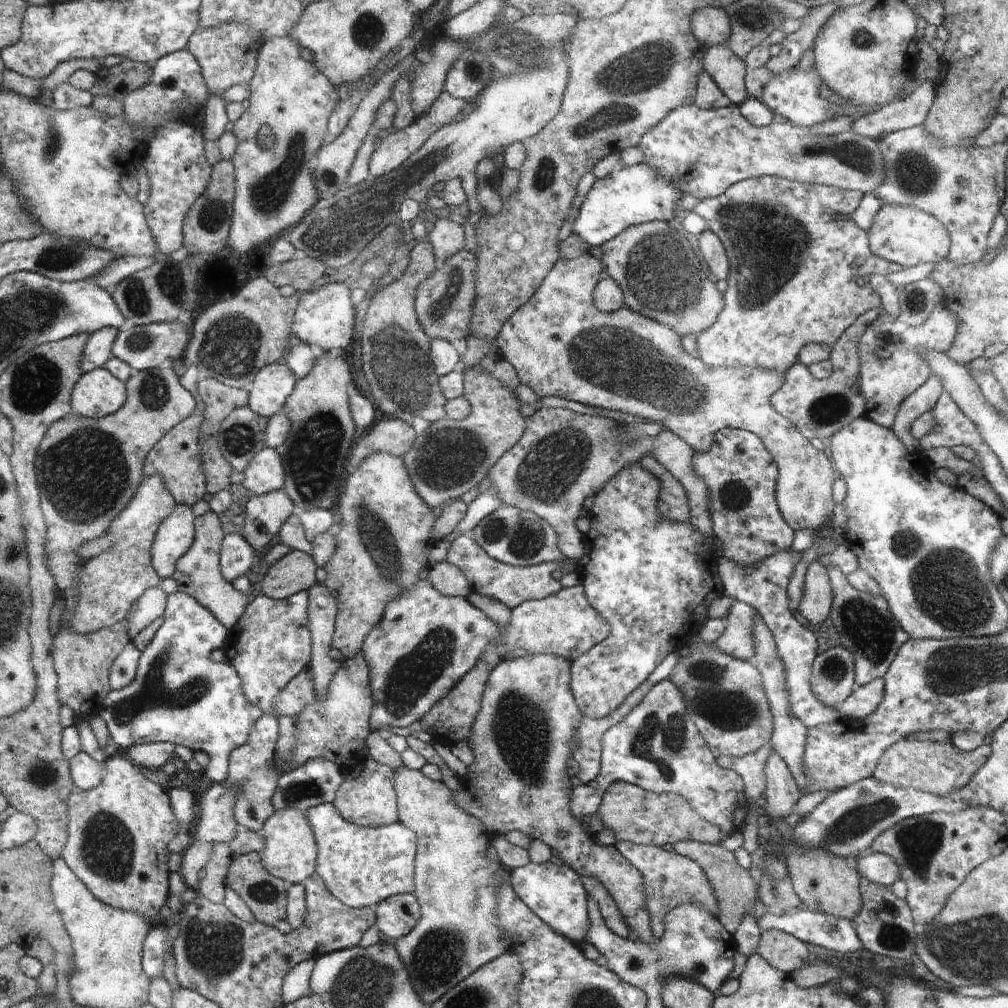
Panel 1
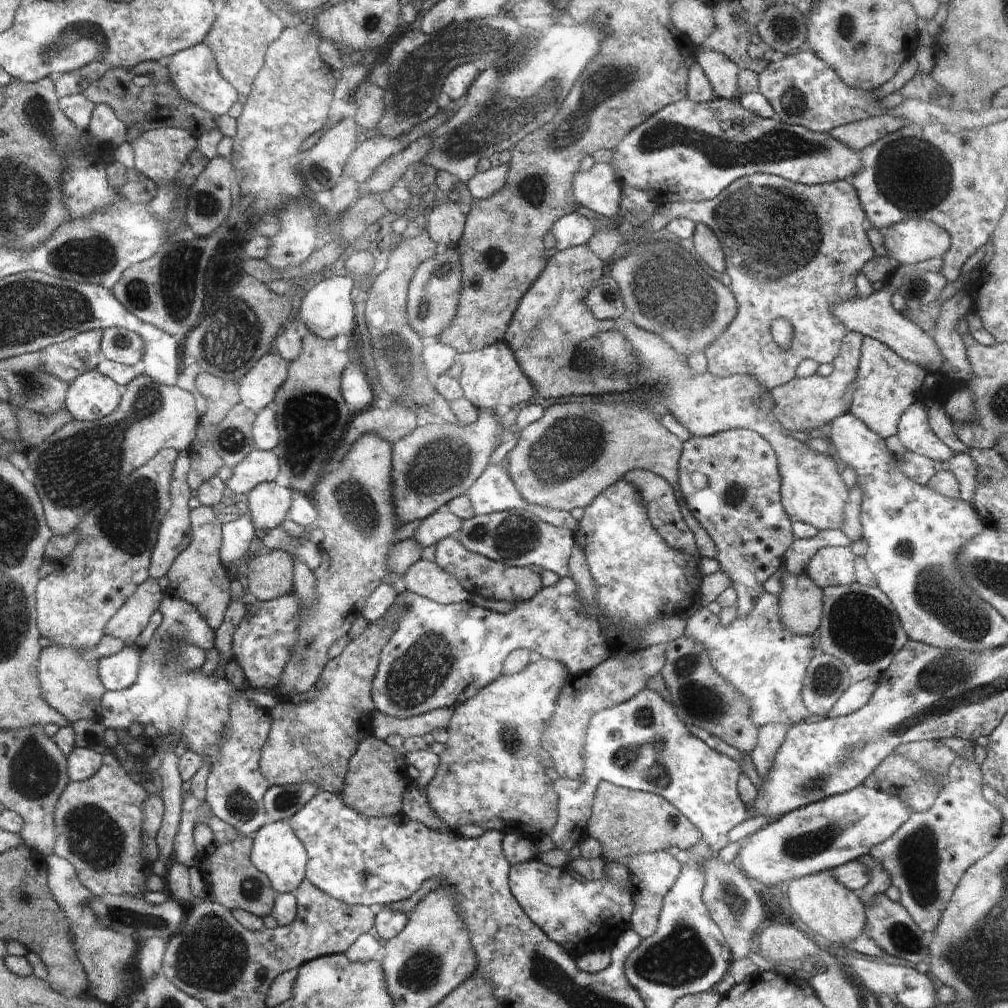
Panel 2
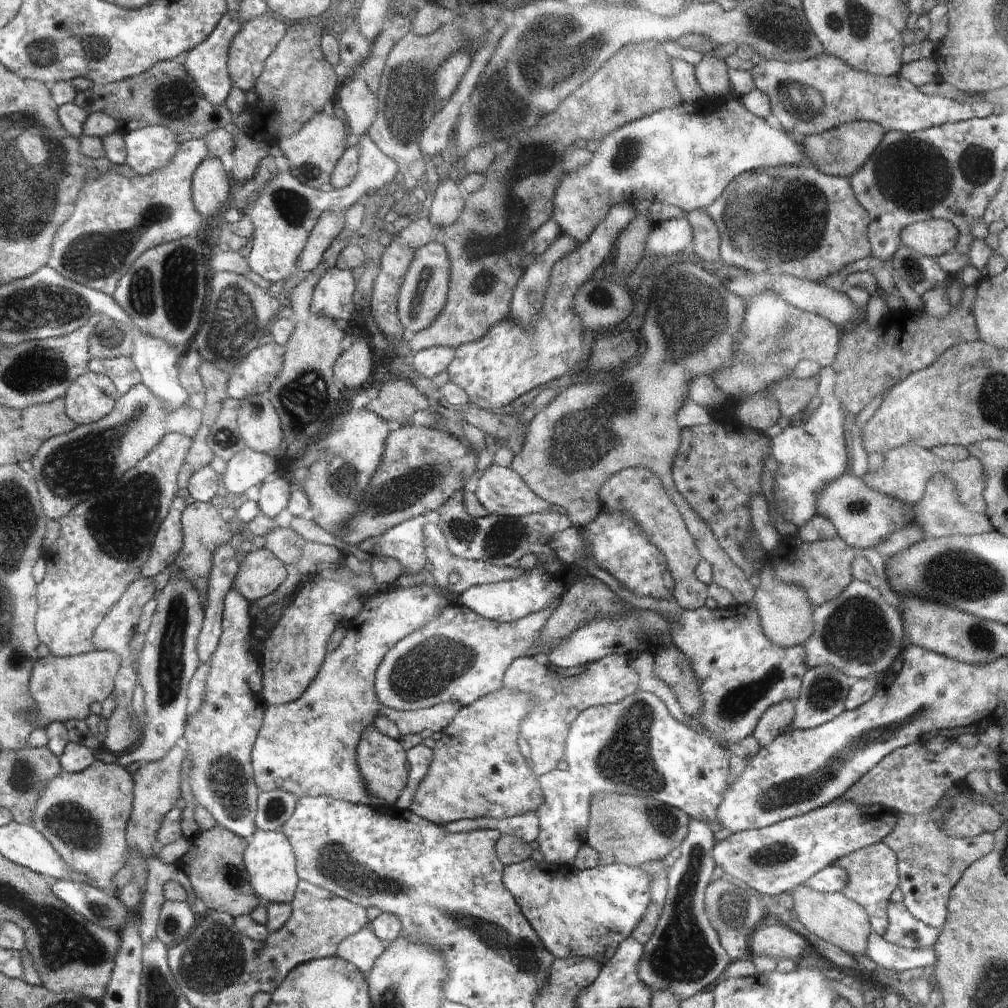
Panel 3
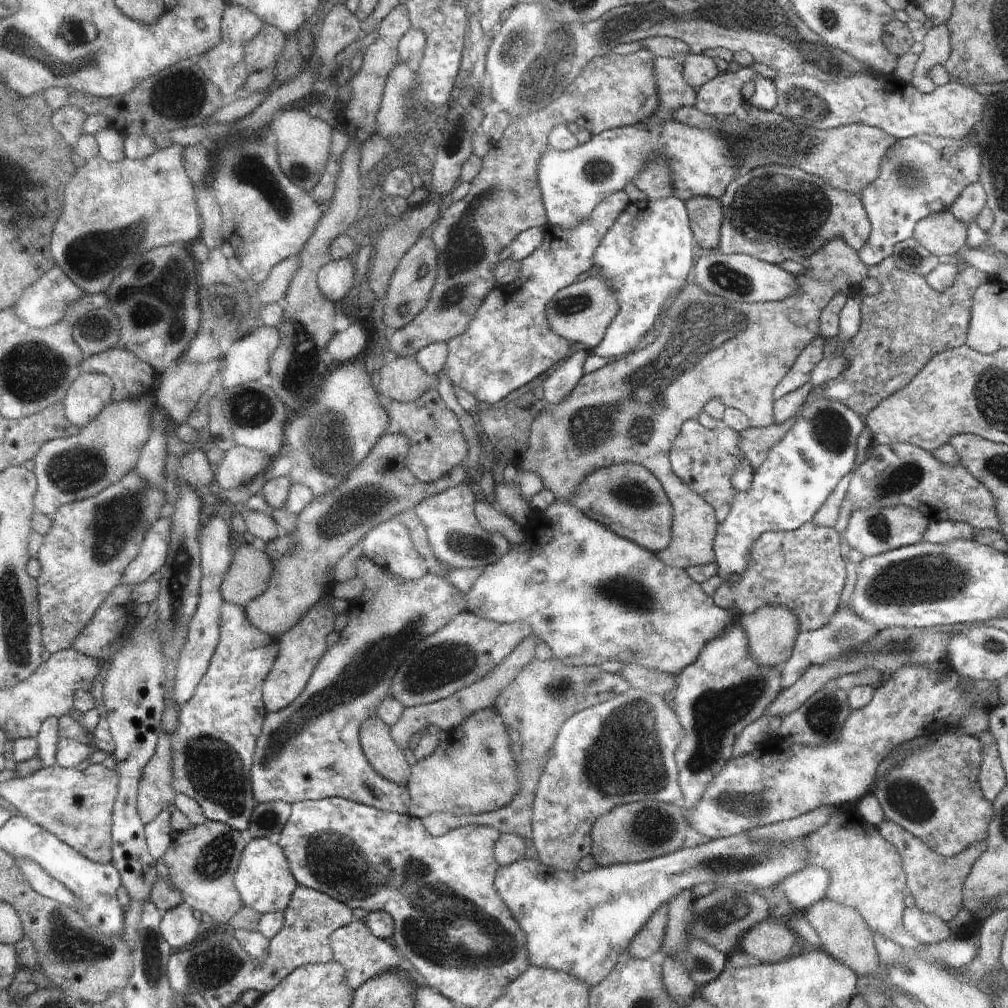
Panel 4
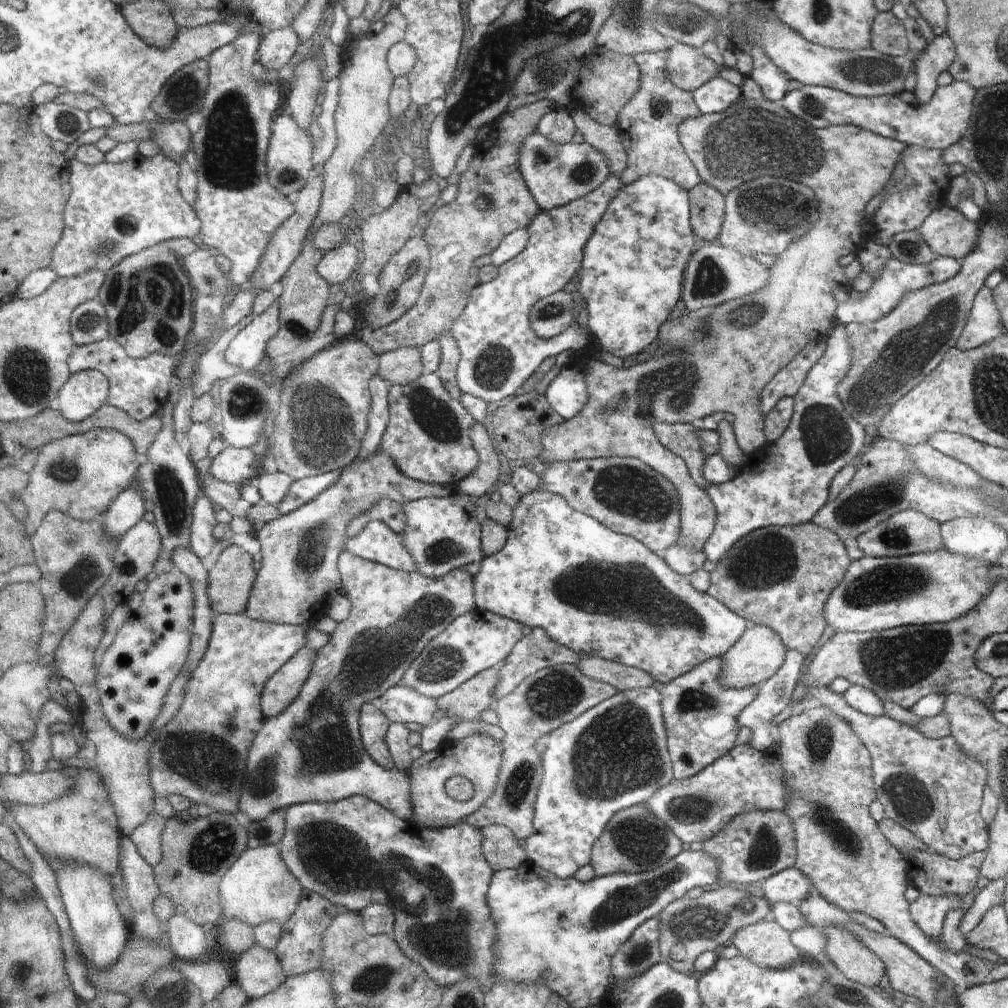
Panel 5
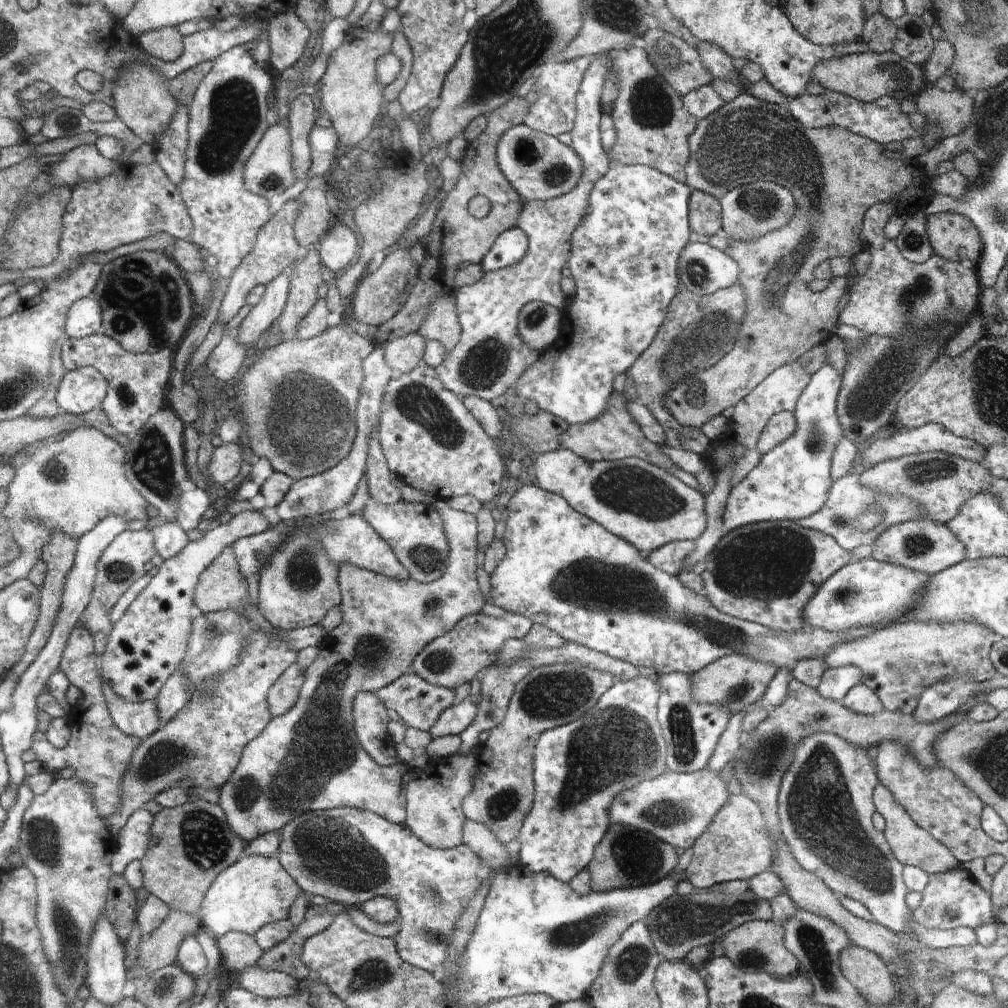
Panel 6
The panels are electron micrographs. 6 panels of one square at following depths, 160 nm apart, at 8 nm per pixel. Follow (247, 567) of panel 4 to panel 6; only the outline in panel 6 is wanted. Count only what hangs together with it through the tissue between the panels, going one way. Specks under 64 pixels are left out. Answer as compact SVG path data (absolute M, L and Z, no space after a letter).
M226 547L210 563L210 566L202 572L200 582L194 591L193 604L198 606L203 613L227 611L228 609L238 610L254 627L280 633L266 620L261 611L258 610L258 607L252 603L246 579L246 576L241 574L240 563L237 561L237 555L233 551L233 548Z

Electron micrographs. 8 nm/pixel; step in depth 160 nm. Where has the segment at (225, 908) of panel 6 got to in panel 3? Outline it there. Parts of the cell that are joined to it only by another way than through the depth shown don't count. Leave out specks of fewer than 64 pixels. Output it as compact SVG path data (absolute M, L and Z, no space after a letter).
M257 829L248 841L244 861L250 884L261 902L266 905L292 902L296 896L300 876L297 874L296 851L293 849L293 843L286 838L284 833Z

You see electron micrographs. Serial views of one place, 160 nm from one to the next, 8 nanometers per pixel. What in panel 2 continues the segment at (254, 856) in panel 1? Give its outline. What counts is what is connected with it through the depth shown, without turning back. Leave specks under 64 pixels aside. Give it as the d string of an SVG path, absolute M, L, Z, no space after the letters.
M240 834L231 843L214 845L212 853L198 854L196 863L206 877L208 900L220 903L230 910L242 909L264 918L272 914L277 892L270 879L253 865L252 848L252 836Z

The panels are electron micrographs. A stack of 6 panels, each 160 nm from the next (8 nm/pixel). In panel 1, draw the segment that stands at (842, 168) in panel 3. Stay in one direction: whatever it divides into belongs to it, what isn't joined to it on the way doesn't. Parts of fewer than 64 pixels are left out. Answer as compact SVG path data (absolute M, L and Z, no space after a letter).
M923 78L906 99L883 106L876 112L855 120L851 131L863 137L879 140L900 129L920 127L935 97L935 82Z

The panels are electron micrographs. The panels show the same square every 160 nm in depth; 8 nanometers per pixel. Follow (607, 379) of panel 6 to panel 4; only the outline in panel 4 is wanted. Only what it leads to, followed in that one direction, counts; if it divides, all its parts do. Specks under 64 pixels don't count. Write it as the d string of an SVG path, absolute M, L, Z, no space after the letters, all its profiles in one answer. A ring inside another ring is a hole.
M676 196L629 202L618 216L620 218L610 224L608 234L602 236L592 260L592 266L602 274L598 278L604 280L606 276L616 286L620 310L595 350L598 356L614 358L636 348L642 336L654 326L664 300L680 290L684 278L693 271L696 246L685 203ZM578 350L578 352L574 352L572 356L565 359L552 374L548 372L548 377L541 385L544 389L544 401L548 405L560 406L560 402L566 402L566 398L572 396L574 388L578 386L578 382L580 382L580 378L583 376L583 365L588 354L588 351Z

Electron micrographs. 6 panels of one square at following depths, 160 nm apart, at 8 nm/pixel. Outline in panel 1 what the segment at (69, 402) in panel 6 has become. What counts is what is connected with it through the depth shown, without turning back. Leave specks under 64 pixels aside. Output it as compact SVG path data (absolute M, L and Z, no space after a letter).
M100 367L82 374L72 390L73 412L97 419L116 413L126 400L121 379Z

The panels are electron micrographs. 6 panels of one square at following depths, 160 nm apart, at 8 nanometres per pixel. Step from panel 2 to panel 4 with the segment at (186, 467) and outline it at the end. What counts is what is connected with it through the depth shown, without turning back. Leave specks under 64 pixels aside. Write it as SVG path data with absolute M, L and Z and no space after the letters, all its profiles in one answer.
M160 517L148 530L145 542L142 542L141 553L133 562L130 562L124 577L122 586L137 586L150 576L156 576L160 568L166 564L166 552L169 552L169 539L172 537L173 523L170 517Z

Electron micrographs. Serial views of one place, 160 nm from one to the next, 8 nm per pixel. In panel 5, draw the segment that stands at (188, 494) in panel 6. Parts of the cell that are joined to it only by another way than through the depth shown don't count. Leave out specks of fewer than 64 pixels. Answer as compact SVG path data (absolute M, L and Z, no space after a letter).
M202 493L192 507L192 522L190 542L191 551L202 561L212 552L218 540L212 535L212 529L217 524L214 518L211 500Z

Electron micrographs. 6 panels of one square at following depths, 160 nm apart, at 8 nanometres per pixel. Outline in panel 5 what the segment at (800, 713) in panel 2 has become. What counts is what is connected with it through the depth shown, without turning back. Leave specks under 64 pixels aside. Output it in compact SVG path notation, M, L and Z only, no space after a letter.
M722 656L709 658L686 674L665 683L660 690L667 749L673 778L678 782L696 776L735 747L740 728L739 714L759 693L756 685L741 689L723 685L720 678L722 669Z

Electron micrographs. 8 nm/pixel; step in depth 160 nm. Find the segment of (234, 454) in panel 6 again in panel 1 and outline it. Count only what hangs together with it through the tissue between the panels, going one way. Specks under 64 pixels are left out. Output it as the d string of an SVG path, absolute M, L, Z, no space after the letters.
M264 447L257 452L244 470L242 485L255 495L280 491L285 485L285 467L280 451Z

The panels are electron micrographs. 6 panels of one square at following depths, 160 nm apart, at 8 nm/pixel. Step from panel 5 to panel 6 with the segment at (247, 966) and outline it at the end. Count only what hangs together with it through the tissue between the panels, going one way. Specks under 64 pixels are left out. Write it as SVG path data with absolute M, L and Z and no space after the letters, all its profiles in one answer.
M258 964L240 971L240 986L262 998L287 997L296 994L297 981L282 971L268 970Z

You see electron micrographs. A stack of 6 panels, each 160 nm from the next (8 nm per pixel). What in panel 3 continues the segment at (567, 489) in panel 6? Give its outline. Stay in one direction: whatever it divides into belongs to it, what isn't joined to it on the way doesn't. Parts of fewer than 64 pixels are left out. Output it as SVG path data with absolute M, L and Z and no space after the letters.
M644 467L621 470L603 483L597 497L602 511L630 513L643 533L646 533L647 539L664 553L674 581L673 601L682 610L698 610L704 607L707 585L700 582L695 573L695 568L703 558L686 528L680 511L672 502L658 476Z

